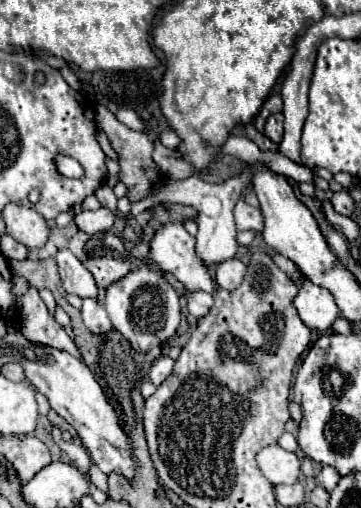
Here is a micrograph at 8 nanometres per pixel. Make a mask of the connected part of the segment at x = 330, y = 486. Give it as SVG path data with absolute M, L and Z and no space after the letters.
M324 466L322 468L322 472L320 472L320 486L324 486L328 492L332 492L338 480L340 480L340 474L336 474L336 470L332 470L332 466Z

